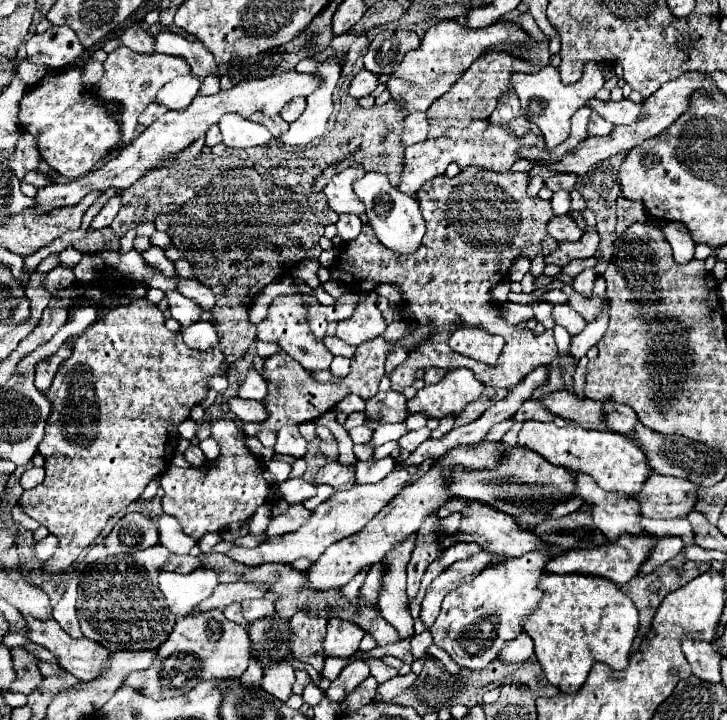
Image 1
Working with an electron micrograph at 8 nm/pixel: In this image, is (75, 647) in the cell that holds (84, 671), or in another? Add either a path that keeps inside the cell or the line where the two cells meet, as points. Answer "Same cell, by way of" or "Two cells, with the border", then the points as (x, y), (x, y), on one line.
Same cell, by way of (88, 663)

